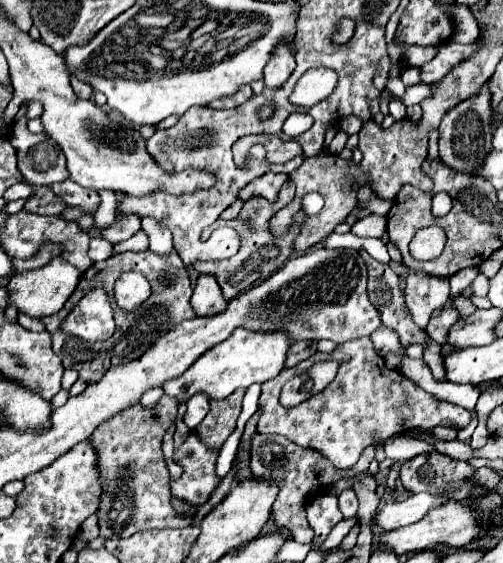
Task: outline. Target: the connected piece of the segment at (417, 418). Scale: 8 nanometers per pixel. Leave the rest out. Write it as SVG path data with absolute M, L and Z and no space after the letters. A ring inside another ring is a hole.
M358 338L340 344L332 354L316 352L308 360L292 368L284 368L274 380L262 384L258 406L262 408L258 432L282 434L302 448L320 450L336 468L354 466L362 450L374 440L386 440L388 436L404 434L408 430L428 430L446 420L458 428L466 428L470 422L470 412L462 406L442 402L410 382L398 370L386 368L384 358L374 352L370 338ZM322 360L334 360L340 364L336 378L322 392L310 396L298 406L284 408L278 402L284 382L296 376L304 376L316 362Z

